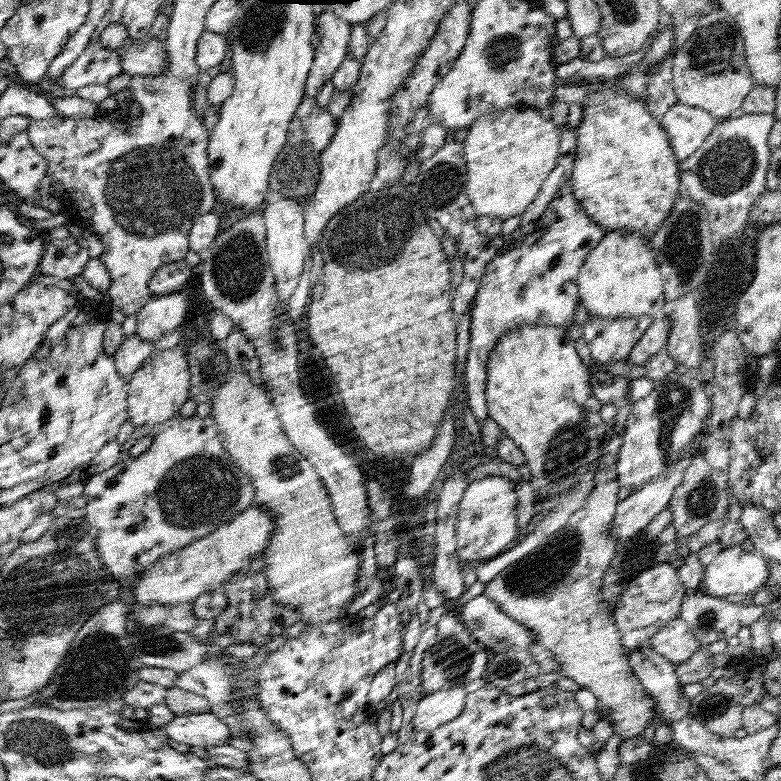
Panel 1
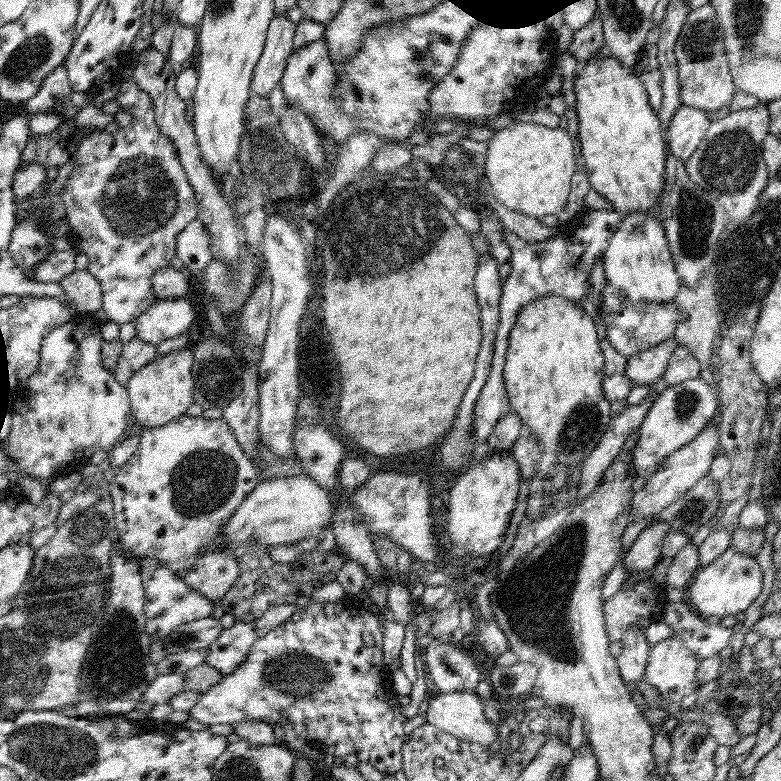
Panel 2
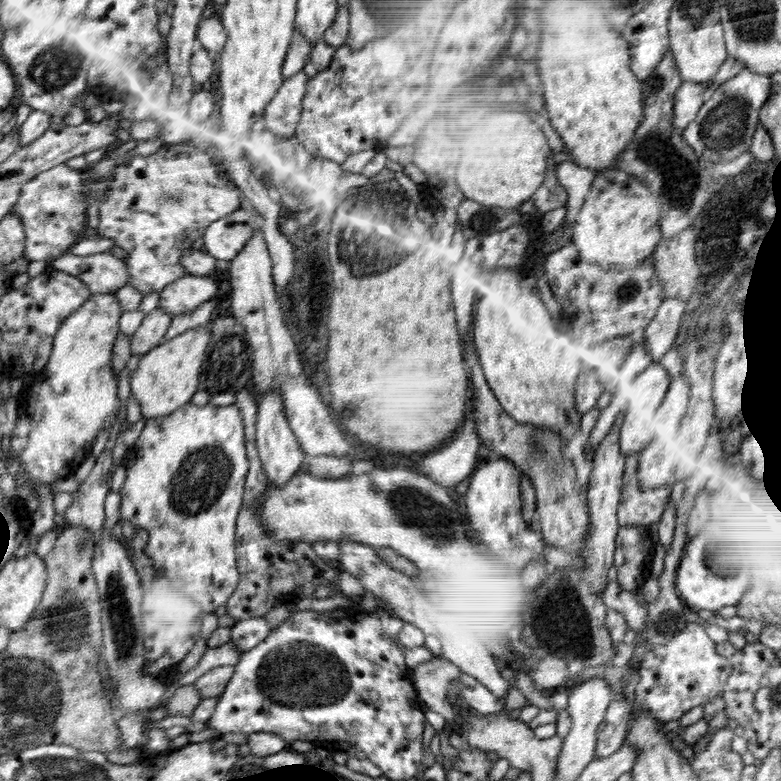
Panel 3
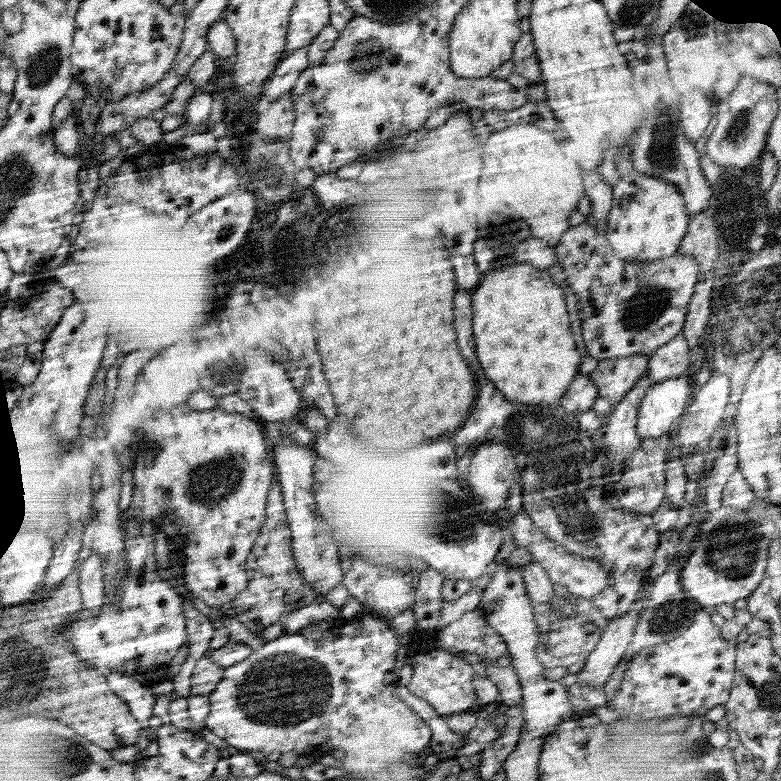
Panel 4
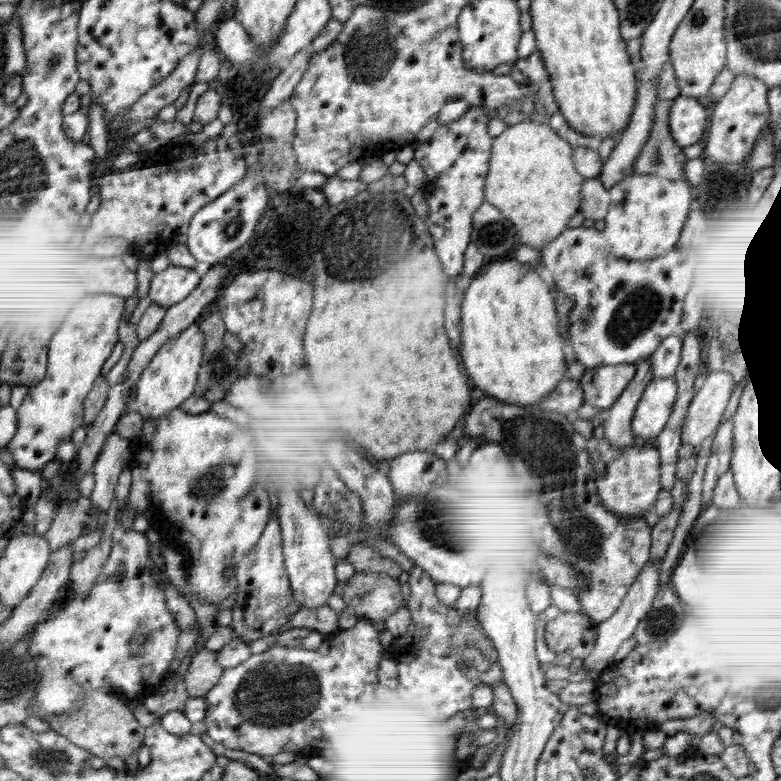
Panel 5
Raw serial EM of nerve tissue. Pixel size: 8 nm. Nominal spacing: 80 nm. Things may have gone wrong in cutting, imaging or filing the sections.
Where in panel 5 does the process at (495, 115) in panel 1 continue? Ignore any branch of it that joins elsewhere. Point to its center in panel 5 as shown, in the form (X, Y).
(533, 180)

